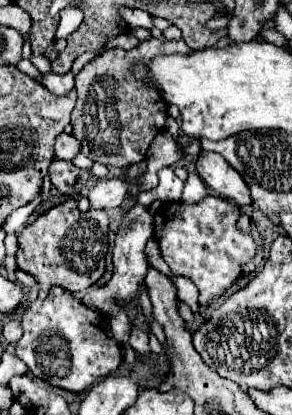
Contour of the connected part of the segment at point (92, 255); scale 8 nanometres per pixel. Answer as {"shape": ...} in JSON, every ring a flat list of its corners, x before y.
{"shape":[[69,199,47,213,39,215,37,221,27,225,19,235,17,267,33,275,39,283,39,297,45,299,51,287,59,285,71,293,83,291,101,279,105,273,107,255,107,229,109,217,105,211,79,211,77,199]]}

